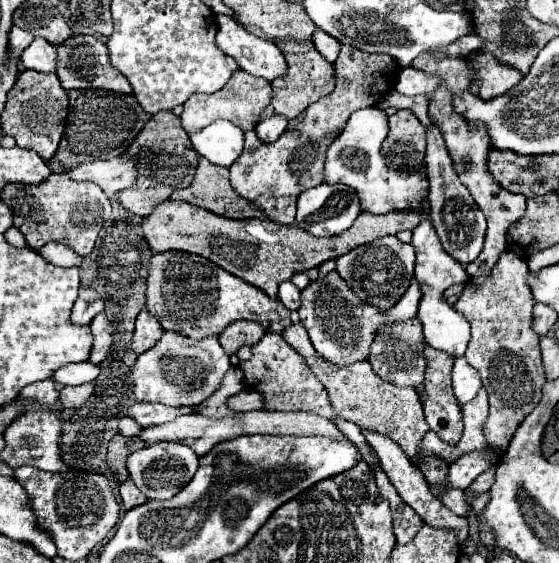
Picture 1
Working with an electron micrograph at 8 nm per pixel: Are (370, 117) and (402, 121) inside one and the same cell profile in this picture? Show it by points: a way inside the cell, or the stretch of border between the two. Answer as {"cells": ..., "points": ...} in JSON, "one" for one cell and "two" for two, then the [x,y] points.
{"cells":"two","points":[[388,117],[388,136],[382,145],[382,153],[387,164],[406,171],[419,171],[426,167]]}

